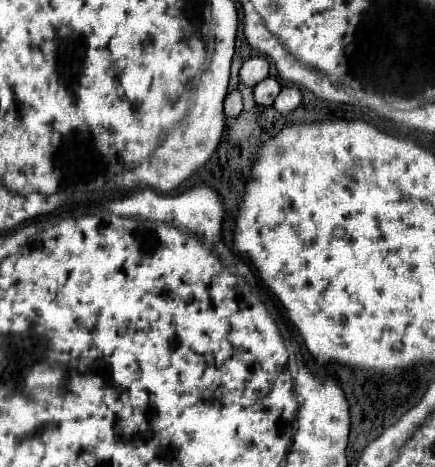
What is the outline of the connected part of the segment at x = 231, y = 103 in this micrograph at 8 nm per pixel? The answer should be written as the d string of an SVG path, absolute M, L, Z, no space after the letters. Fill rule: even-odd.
M236 89L236 91L228 93L228 97L224 101L224 113L226 113L226 117L238 117L240 111L242 111L242 95Z

